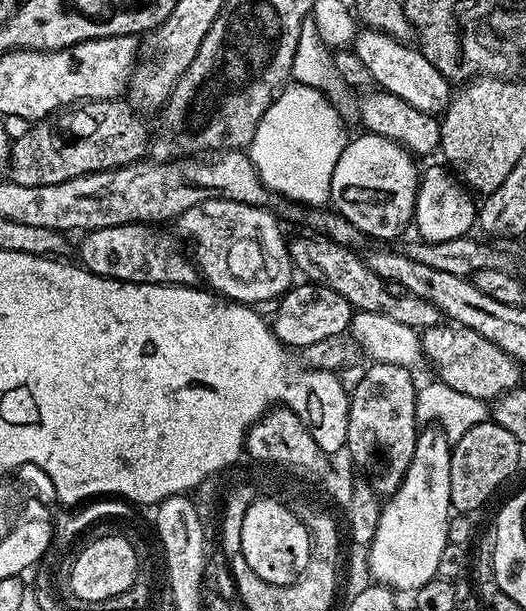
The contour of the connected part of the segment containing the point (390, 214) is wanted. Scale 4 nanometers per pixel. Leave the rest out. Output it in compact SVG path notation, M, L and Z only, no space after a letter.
M362 133L359 139L351 138L344 153L340 153L340 161L336 161L336 169L332 173L329 202L333 210L343 215L352 225L356 225L356 229L369 235L371 240L396 238L401 233L402 226L406 222L409 224L414 217L420 176L420 167L414 163L417 163L415 156L391 139L369 133Z

